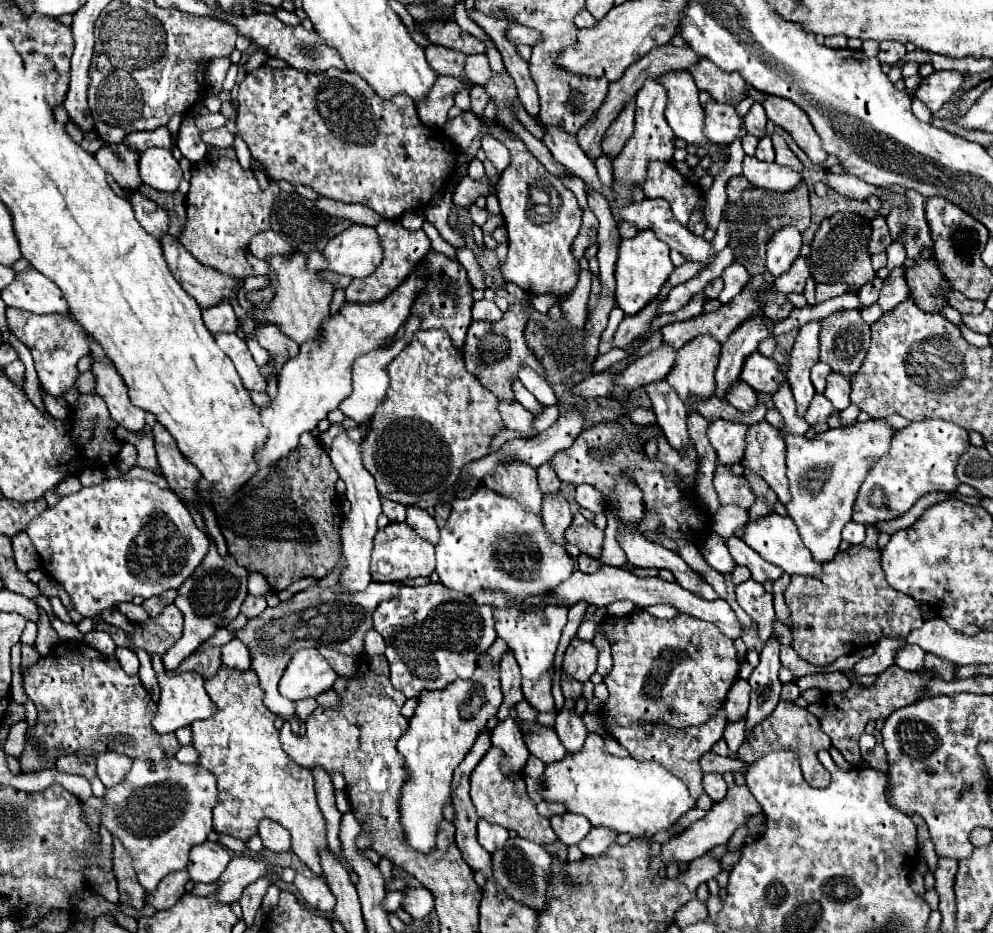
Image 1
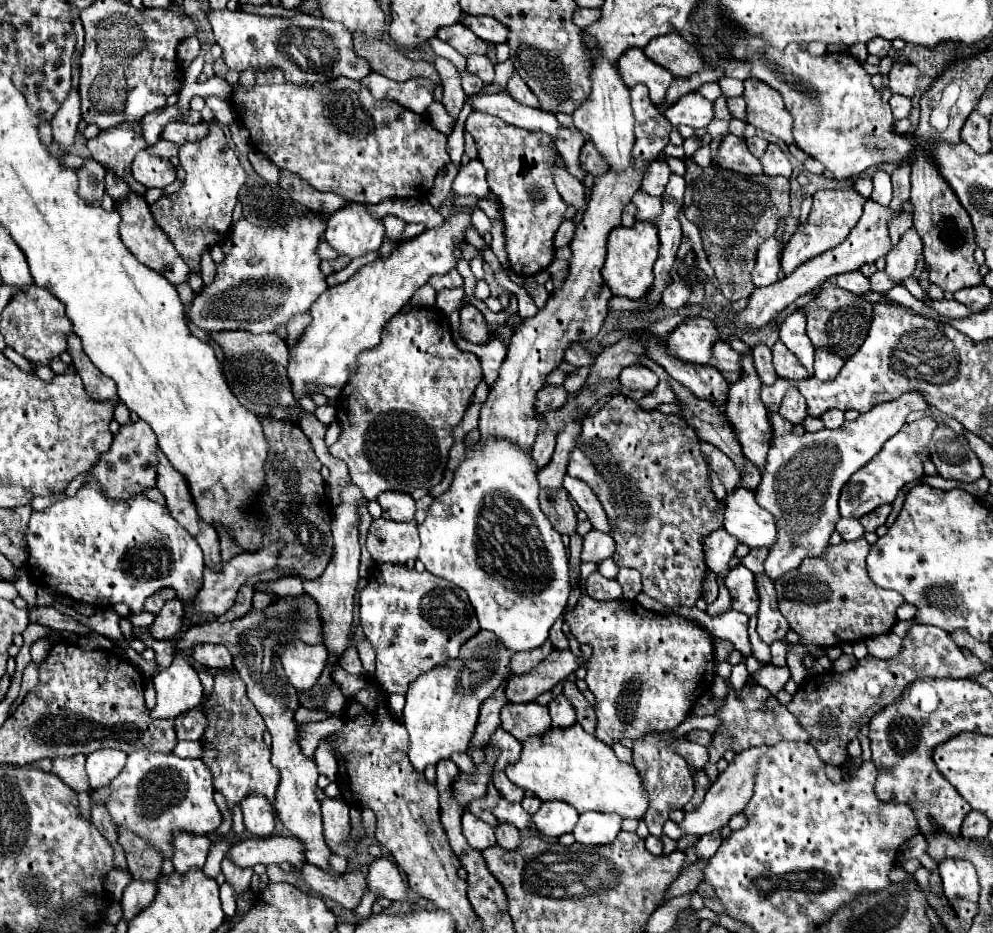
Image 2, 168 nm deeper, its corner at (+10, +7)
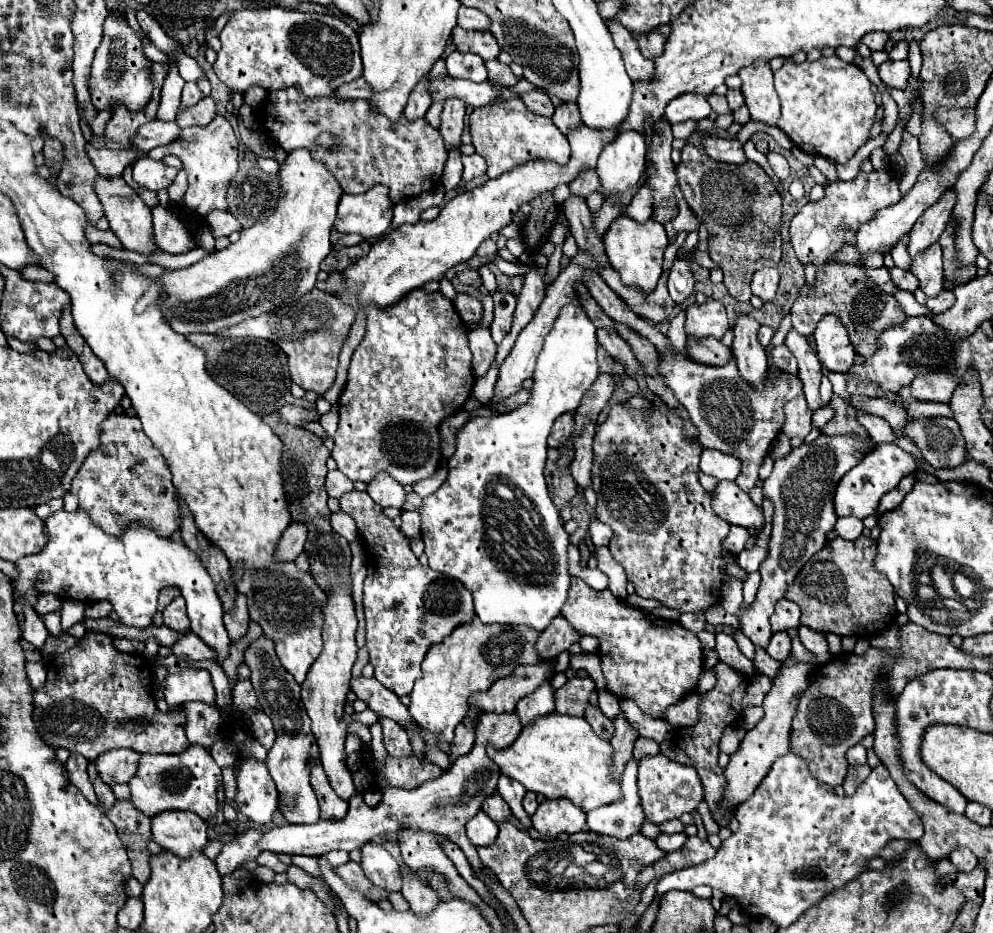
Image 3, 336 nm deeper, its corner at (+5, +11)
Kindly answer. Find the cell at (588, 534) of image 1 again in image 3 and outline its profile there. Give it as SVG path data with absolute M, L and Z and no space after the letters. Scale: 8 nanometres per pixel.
M557 449L547 451L545 479L547 479L547 487L549 487L549 497L551 497L553 505L561 511L577 495L577 485L575 485L573 477L569 477L569 471L561 473L561 469L557 469Z

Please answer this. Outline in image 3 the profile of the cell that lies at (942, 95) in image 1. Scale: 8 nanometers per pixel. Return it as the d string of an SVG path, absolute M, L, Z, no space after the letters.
M885 61L877 69L879 69L881 81L887 83L889 87L897 87L897 89L907 87L907 81L911 77L909 61Z

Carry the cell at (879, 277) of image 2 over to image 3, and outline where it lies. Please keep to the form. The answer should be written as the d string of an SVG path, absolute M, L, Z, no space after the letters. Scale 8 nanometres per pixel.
M891 267L889 273L891 273L891 281L897 285L897 289L905 289L905 291L913 293L919 287L919 281L911 271L903 271L899 267Z

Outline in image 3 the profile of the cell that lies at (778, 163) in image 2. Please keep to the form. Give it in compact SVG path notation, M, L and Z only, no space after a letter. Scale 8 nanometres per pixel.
M769 151L767 153L767 159L769 159L769 165L775 171L775 175L781 181L785 181L789 177L789 163L787 163L787 159L781 153L775 153L775 151Z

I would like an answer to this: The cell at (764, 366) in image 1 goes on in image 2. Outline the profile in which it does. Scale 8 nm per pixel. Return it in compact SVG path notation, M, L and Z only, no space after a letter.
M716 341L716 345L712 345L710 365L718 369L728 383L740 379L740 353L736 353L726 341Z

